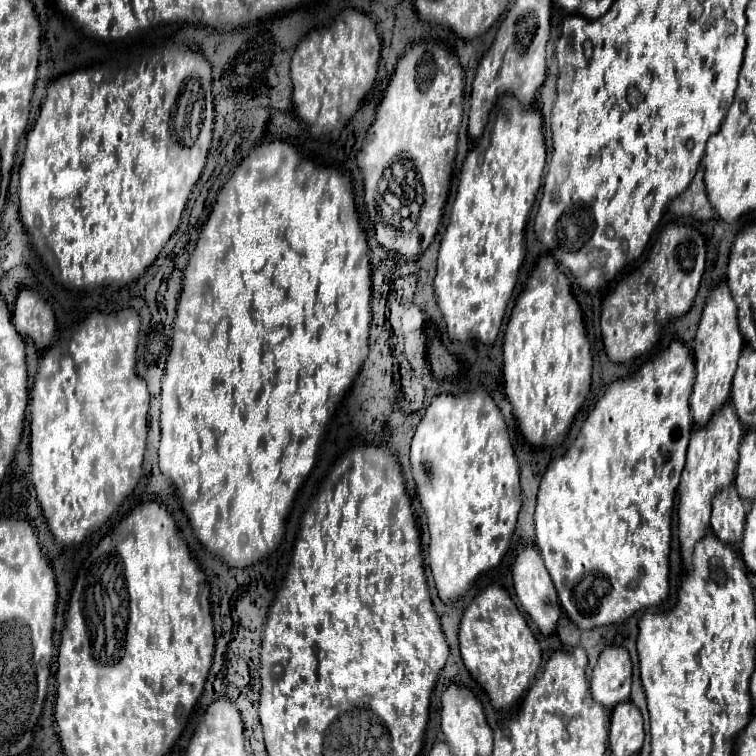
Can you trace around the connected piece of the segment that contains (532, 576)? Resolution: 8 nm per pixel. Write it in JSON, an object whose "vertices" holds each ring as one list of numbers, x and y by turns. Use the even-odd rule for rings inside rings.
{"vertices":[[528,546,528,548,524,548,522,554,518,554,518,558,514,562,514,568,512,568,512,574,514,574,514,590,516,590,516,596,518,596,520,604,522,604,522,608,530,614,530,618,534,620,534,624,538,626,538,630,544,636,552,636,554,630,556,630,558,618,562,614,562,608,560,608,556,588,554,588,554,584,550,580,550,574,548,574,536,546]]}

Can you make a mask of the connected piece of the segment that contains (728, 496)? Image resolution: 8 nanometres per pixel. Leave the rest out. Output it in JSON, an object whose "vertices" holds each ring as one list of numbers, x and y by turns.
{"vertices":[[730,486,712,500,712,530,714,534,728,544,736,544,742,540,746,522,744,500,738,496,736,488]]}

